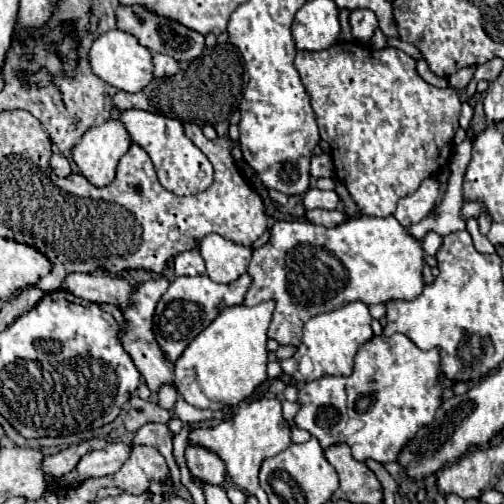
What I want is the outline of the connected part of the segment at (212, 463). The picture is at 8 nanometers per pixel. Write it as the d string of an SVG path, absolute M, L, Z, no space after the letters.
M188 446L186 448L186 466L192 476L196 476L208 484L214 484L214 486L224 484L224 478L226 478L224 462L216 454L208 452L206 448Z

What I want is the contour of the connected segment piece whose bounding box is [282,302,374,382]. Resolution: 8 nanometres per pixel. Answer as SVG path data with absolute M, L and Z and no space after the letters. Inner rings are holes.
M360 302L346 304L346 306L342 306L342 308L334 310L334 312L328 312L324 316L314 316L304 326L304 340L298 346L296 354L282 362L282 370L288 376L292 376L294 380L300 380L300 382L312 382L312 380L316 380L316 378L320 378L324 374L350 376L352 366L354 366L354 354L358 352L360 346L364 346L366 342L370 342L374 338L370 322L372 322L372 318L368 314L368 306L360 304ZM304 356L308 356L312 360L312 364L314 364L314 370L312 370L310 376L302 376L300 370L298 370L298 364L300 364L300 360Z

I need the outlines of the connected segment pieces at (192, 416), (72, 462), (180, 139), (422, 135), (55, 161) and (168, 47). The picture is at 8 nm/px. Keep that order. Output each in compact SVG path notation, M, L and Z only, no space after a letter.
M178 400L174 410L176 410L176 414L182 422L200 422L200 420L210 420L212 418L212 412L192 408L190 404L184 404L184 400Z
M93 438L88 441L82 441L76 446L68 446L66 450L54 454L54 456L48 456L44 460L44 466L48 470L48 476L50 476L50 486L54 480L58 480L60 476L64 476L64 472L70 472L74 466L80 461L82 454L87 454L87 451L104 449L107 442L103 439Z
M136 108L122 110L116 120L120 120L124 124L132 142L142 146L148 152L162 188L166 188L168 192L172 192L176 196L192 196L192 194L204 192L212 184L212 174L214 174L212 164L184 136L184 128L182 128L180 120L166 118L166 116L160 116L160 114L152 114L152 112L146 112L146 110L136 110Z
M342 46L322 52L298 52L294 60L302 84L310 96L320 138L332 148L332 162L338 180L348 188L352 200L366 216L390 216L396 202L418 190L422 180L430 178L448 164L452 154L452 136L458 128L460 100L454 90L442 90L424 82L416 72L412 56L398 48L364 50L362 46Z
M58 152L52 154L52 158L50 158L50 168L52 168L52 172L54 172L58 178L66 178L66 176L72 172L68 158L62 156L62 154L58 154Z
M118 6L116 8L116 20L118 20L118 28L132 34L140 46L152 50L152 52L160 52L160 54L168 54L172 56L176 62L190 62L194 58L198 58L204 50L204 36L170 20L164 16L158 16L150 10L146 10L144 6Z

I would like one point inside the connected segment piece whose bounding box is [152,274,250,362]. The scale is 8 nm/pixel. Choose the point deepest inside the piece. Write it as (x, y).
(190, 304)

